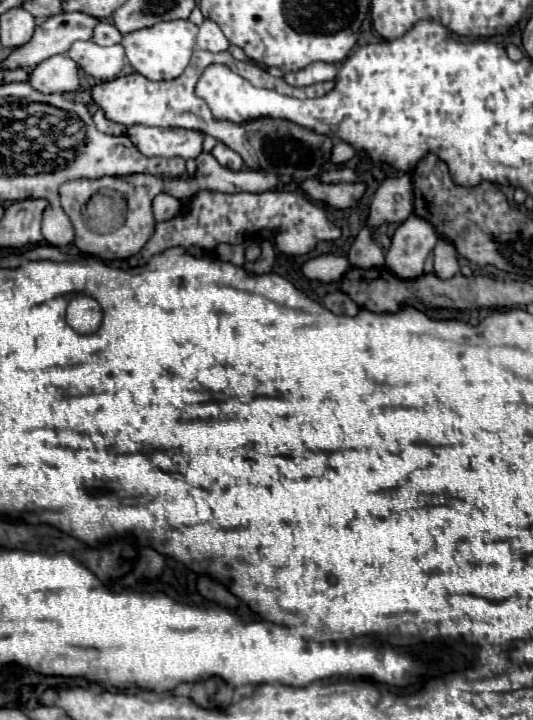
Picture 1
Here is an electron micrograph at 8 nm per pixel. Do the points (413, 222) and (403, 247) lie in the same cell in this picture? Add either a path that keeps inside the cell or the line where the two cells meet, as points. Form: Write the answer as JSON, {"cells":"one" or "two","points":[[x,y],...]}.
{"cells":"one","points":[[400,242]]}

